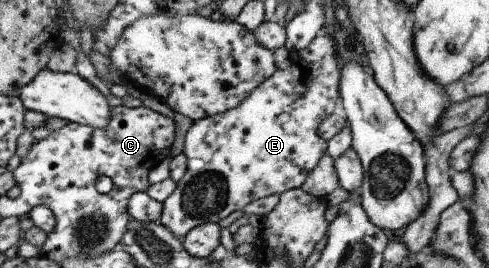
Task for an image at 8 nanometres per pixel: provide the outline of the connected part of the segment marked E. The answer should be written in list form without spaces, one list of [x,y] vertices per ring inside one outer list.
[[[317,34],[307,44],[303,57],[308,64],[306,68],[291,63],[284,70],[275,69],[233,110],[192,121],[183,142],[185,172],[176,182],[171,196],[161,203],[158,220],[175,238],[182,239],[193,227],[209,219],[218,223],[223,218],[239,214],[253,200],[300,187],[319,158],[326,154],[326,141],[317,136],[317,124],[333,112],[338,97],[339,70],[331,39]]]

